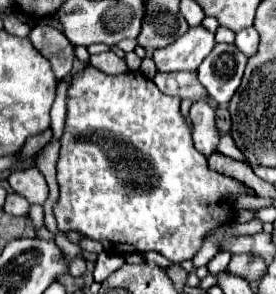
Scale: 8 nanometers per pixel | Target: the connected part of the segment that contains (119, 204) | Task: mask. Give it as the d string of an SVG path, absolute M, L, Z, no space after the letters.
M86 66L80 74L76 74L74 80L70 82L70 88L68 88L68 118L66 118L66 128L64 128L64 134L62 134L60 142L62 142L62 148L60 148L60 158L58 158L58 164L56 164L60 198L54 204L54 216L56 216L58 230L62 230L62 232L76 230L76 232L100 242L106 252L116 254L116 256L156 250L156 252L160 252L162 256L166 256L174 264L190 260L190 258L194 258L194 254L202 246L204 236L208 236L214 228L218 228L222 224L228 224L232 220L232 208L226 202L226 198L230 194L240 194L240 192L254 194L246 184L242 184L242 182L238 182L238 180L234 180L230 176L218 174L218 172L208 168L206 156L200 154L194 148L190 130L188 130L188 126L186 126L186 122L184 122L184 118L180 114L180 98L162 94L152 80L142 76L142 72L126 72L126 74L118 74L118 76L108 76L108 74L100 72L94 66Z

